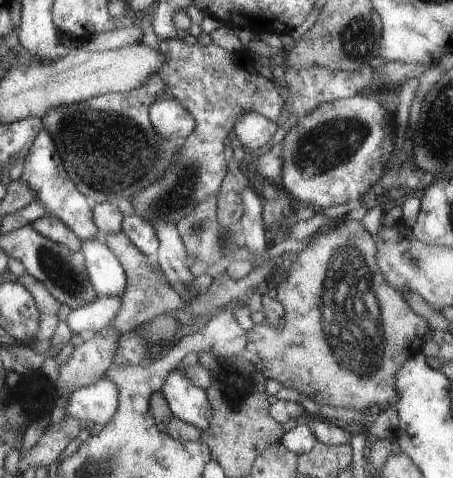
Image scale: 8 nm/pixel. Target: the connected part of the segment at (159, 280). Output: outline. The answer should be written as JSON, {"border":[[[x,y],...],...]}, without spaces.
{"border":[[[125,232],[109,233],[106,235],[105,242],[117,256],[128,277],[126,293],[122,298],[122,309],[110,325],[113,331],[125,335],[159,316],[184,308],[185,304],[177,290],[174,290],[173,286],[169,284],[160,268],[155,269],[152,266],[154,257],[142,254],[126,236]]]}

